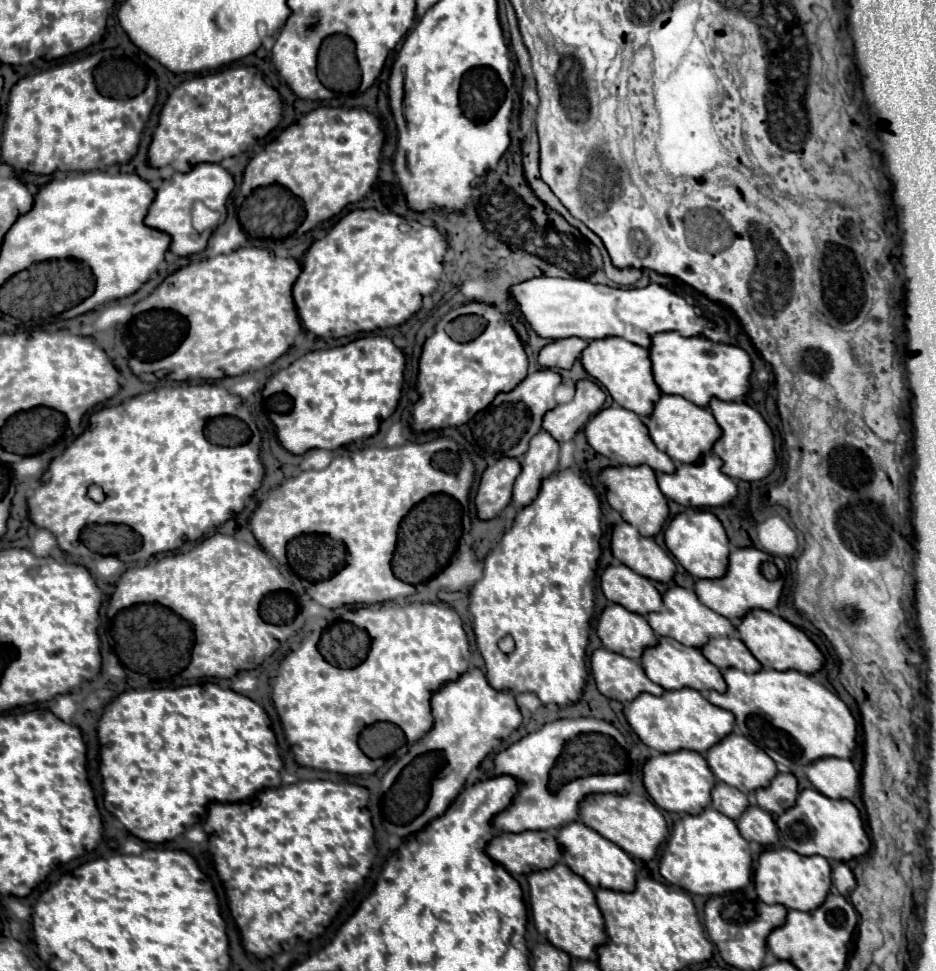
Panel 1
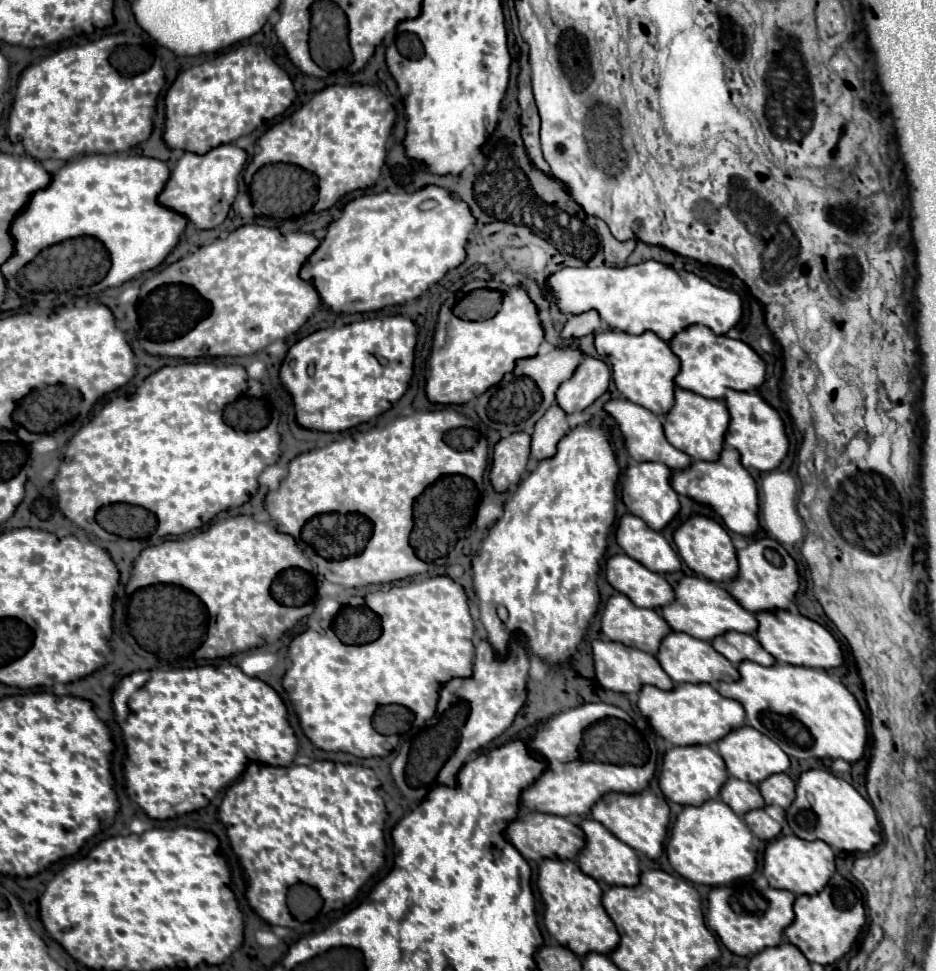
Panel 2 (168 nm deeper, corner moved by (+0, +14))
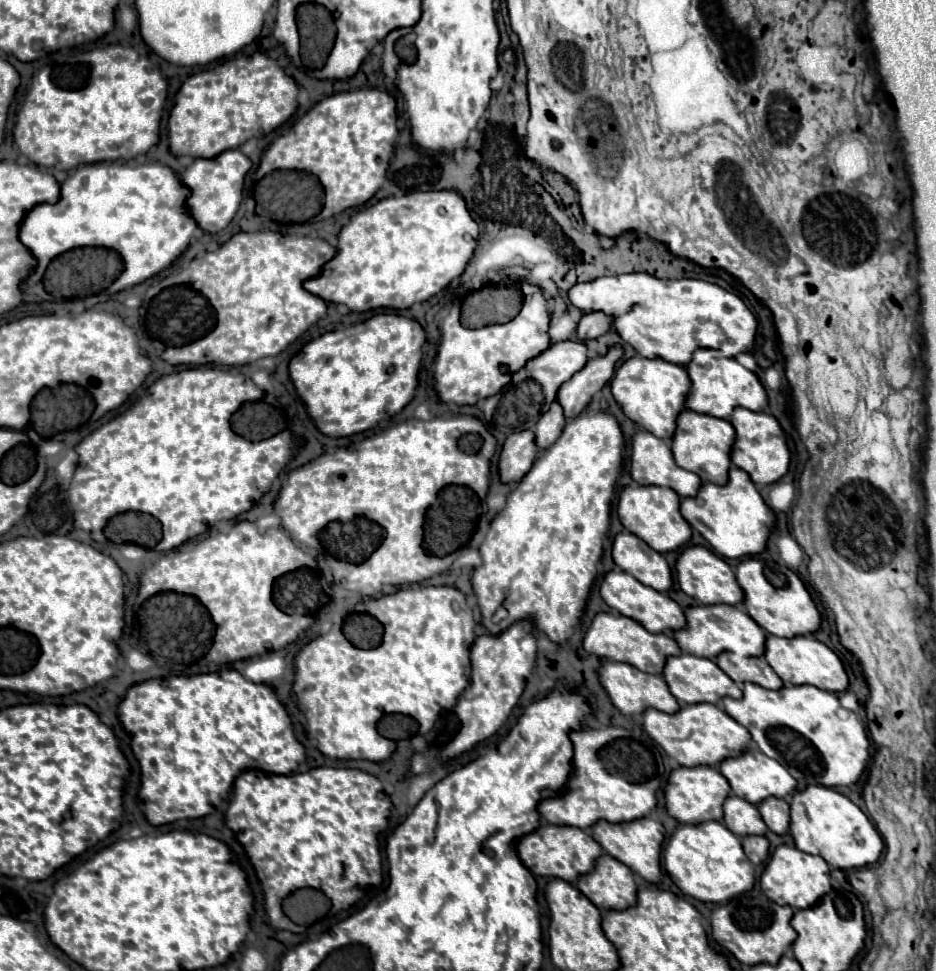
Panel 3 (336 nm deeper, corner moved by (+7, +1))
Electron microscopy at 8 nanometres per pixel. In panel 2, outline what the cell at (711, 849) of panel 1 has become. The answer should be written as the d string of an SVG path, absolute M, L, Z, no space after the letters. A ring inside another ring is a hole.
M708 800L702 806L684 806L674 822L666 854L672 868L680 876L706 886L724 886L728 882L746 878L756 870L752 832L748 830L746 822L722 800Z

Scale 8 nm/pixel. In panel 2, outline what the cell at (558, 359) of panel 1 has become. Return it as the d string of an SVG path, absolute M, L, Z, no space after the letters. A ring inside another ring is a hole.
M588 310L582 314L574 314L568 318L564 330L562 330L562 338L564 340L572 340L572 338L580 338L586 334L596 332L602 326L602 318L596 310Z

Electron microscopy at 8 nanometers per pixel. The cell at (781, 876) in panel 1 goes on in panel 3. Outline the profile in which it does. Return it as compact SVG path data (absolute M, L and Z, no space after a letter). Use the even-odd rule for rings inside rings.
M779 845L769 857L765 871L761 875L761 891L777 905L789 905L793 909L807 909L815 905L825 893L831 891L829 865L825 859L803 853L797 847Z

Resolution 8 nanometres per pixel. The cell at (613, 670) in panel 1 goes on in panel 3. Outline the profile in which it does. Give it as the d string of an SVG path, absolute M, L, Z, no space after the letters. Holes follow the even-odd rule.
M605 661L599 667L597 673L599 673L599 681L601 681L605 693L609 695L611 703L623 715L637 715L637 713L643 713L649 707L659 709L659 711L665 711L665 713L675 713L679 709L677 699L669 693L667 683L663 681L661 675L649 675L649 673L639 671L637 667L633 667L629 663L615 663L615 661Z

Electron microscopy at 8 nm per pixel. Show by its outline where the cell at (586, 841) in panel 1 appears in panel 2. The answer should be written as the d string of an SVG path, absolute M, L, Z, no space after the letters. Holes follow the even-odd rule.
M584 820L580 824L580 828L584 830L586 834L586 846L584 850L578 854L578 866L580 870L594 878L596 882L600 884L606 884L606 886L636 886L640 882L640 868L638 868L638 856L636 852L620 842L614 834L610 834L604 826L600 826L600 822L596 820Z

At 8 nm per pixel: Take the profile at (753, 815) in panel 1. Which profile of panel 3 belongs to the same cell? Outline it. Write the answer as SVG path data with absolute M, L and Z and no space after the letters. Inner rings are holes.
M745 835L741 843L743 843L743 849L745 849L745 855L749 857L749 861L753 861L753 865L767 861L769 841L763 835Z

